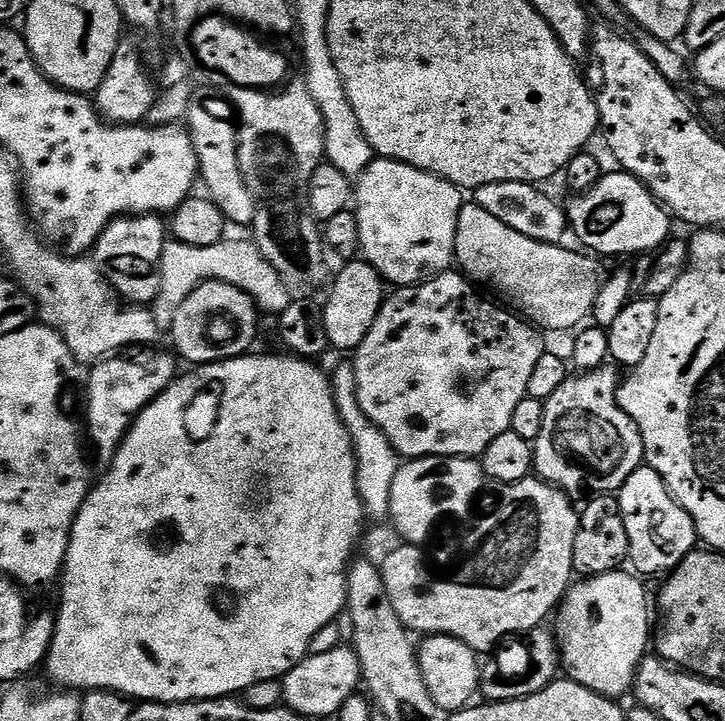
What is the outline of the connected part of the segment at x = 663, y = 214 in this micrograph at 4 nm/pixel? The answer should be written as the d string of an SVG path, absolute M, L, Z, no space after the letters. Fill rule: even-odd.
M623 170L615 171L602 175L587 193L573 195L573 200L567 202L567 223L571 231L576 231L577 238L585 244L583 247L593 248L588 250L597 257L635 258L663 249L673 235L673 217L659 200L652 197L652 191L638 177Z

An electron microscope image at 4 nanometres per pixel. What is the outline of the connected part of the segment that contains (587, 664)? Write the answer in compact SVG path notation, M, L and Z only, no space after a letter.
M624 571L589 576L573 583L554 616L554 635L567 679L609 698L621 698L633 691L636 672L650 652L645 581Z

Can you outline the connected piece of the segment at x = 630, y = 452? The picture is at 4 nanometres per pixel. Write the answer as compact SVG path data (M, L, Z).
M601 366L583 374L569 375L568 380L562 382L562 386L558 386L558 390L554 390L554 394L544 401L542 434L538 434L534 441L534 472L539 479L556 485L562 492L575 494L589 488L592 494L619 493L626 478L630 478L630 474L634 474L634 470L645 463L642 434L630 414L616 405L617 369L608 367Z

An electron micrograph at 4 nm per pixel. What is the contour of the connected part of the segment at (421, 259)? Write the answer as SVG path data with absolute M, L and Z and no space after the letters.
M383 158L373 159L372 165L359 176L354 184L354 211L358 218L360 252L363 259L378 270L389 285L415 288L453 267L456 259L456 231L458 214L462 207L461 189L446 182L441 176L418 170L409 164Z

